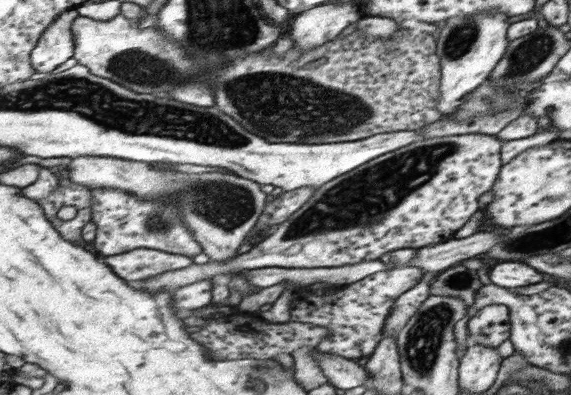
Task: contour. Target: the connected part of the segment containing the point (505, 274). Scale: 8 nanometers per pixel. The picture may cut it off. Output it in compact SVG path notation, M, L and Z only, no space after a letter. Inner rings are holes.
M519 262L497 263L491 269L487 269L487 274L492 284L505 289L538 284L542 280L542 274Z

